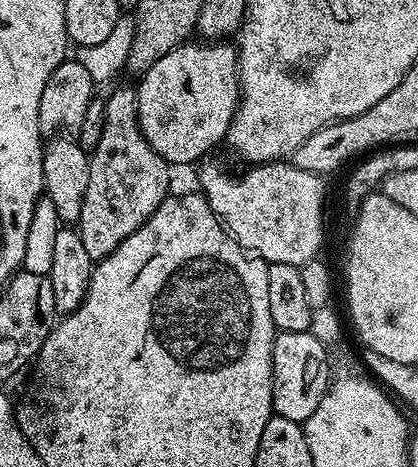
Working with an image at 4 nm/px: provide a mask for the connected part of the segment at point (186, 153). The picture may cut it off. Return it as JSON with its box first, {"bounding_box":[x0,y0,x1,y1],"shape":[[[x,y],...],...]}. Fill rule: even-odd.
{"bounding_box":[138,43,238,166],"shape":[[[183,43],[168,51],[164,59],[156,59],[146,73],[141,74],[138,94],[138,126],[148,143],[171,166],[201,162],[209,149],[223,144],[228,127],[238,110],[238,50],[230,43]]]}

